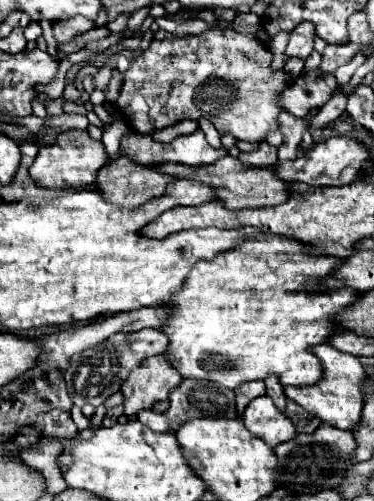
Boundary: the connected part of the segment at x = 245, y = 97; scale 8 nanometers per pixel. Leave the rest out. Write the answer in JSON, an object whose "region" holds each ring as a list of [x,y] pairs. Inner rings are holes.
{"region":[[[215,26],[215,28],[207,30],[207,32],[203,32],[201,36],[187,36],[187,38],[175,38],[173,34],[169,34],[169,32],[165,32],[165,30],[157,30],[157,32],[155,32],[155,38],[153,38],[153,44],[151,44],[145,52],[141,52],[141,56],[137,56],[135,60],[131,60],[127,72],[123,74],[123,88],[121,88],[121,94],[119,94],[117,102],[115,102],[115,106],[117,106],[117,110],[123,114],[123,118],[127,120],[127,124],[129,124],[135,132],[141,132],[141,134],[151,134],[153,130],[169,128],[169,126],[177,124],[179,120],[183,120],[183,118],[193,118],[193,120],[205,118],[205,120],[209,120],[209,122],[215,124],[215,128],[219,130],[219,134],[233,134],[237,140],[245,140],[245,142],[251,142],[251,144],[259,144],[259,142],[265,140],[265,134],[267,134],[269,130],[279,128],[277,116],[283,112],[283,108],[279,106],[279,94],[287,88],[287,82],[285,82],[285,80],[287,80],[287,74],[285,74],[283,70],[273,72],[273,70],[269,68],[271,58],[273,58],[273,56],[271,56],[271,52],[269,52],[269,48],[263,46],[253,34],[239,34],[239,32],[235,32],[233,28],[219,28],[219,26]]]}

